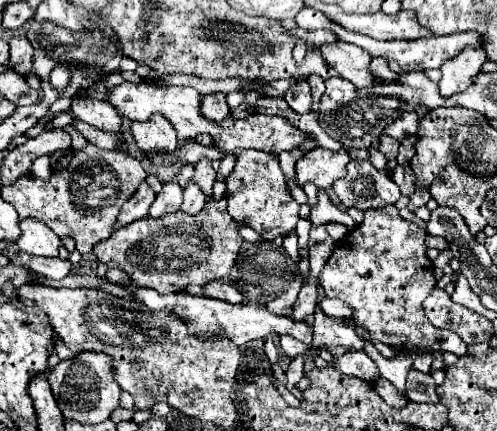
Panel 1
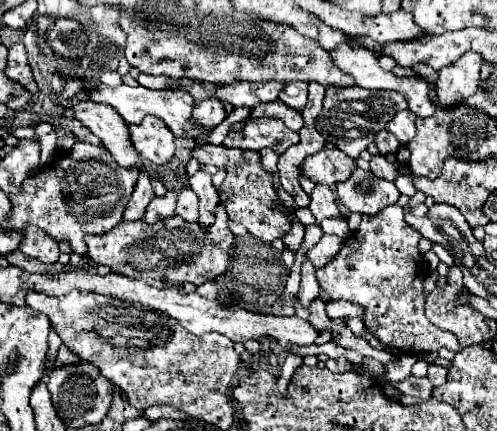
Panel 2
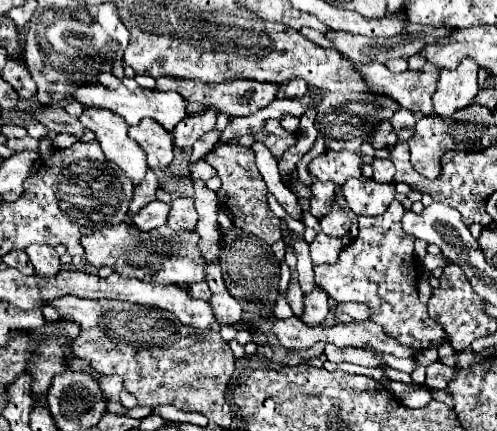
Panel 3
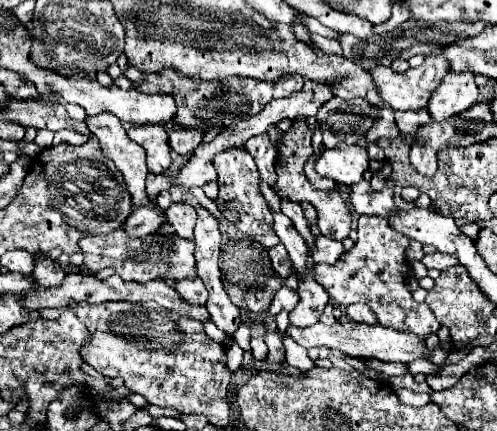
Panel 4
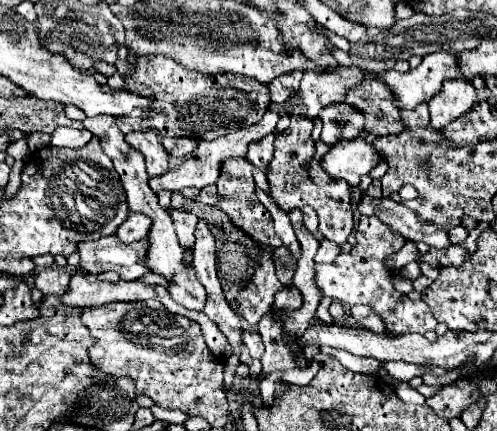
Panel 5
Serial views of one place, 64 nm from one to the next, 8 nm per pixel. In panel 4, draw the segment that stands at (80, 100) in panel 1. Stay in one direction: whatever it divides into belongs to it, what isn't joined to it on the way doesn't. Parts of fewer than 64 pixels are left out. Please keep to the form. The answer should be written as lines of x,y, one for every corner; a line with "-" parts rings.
102,112
102,114
96,114
96,116
86,116
84,122
90,128
90,132
98,138
104,156
110,158
116,164
116,168
122,172
122,176
124,176
124,180
128,184
128,190
132,194
134,206
150,206
150,204
154,204
154,202
150,202
146,198
146,192
144,192
144,180
146,180
146,174
148,174
146,152
144,152
144,148
140,148
140,144
136,144
134,140
128,140
122,122
116,116
108,114
108,112

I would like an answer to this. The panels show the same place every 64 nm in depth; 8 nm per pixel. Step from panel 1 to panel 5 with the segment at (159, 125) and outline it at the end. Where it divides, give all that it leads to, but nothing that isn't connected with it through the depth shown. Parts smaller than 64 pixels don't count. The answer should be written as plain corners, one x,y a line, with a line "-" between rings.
134,130
126,134
126,142
144,154
150,176
168,172
168,152
162,146
162,138
156,130

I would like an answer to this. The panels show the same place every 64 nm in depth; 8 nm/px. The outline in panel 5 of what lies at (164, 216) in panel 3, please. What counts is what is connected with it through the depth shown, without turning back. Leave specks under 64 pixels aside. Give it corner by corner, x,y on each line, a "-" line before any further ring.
130,212
130,216
126,218
126,222
116,230
116,234
120,236
120,240
124,240
126,244
142,240
148,236
152,228
152,218
142,214
142,212

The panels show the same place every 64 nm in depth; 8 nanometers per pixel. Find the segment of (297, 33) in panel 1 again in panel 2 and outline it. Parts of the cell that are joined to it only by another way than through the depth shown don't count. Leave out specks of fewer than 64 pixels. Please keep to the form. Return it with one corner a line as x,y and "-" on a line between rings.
320,24
318,26
318,42
320,42
320,46
324,48
324,50
332,50
332,48
336,48
336,44
340,44
340,42
348,42
350,46
360,46
360,44
352,44
340,30
334,30
334,28
328,28
326,24

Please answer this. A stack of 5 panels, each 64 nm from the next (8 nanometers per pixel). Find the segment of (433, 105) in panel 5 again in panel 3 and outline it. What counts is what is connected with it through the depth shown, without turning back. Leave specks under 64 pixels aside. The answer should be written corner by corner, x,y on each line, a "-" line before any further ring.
464,58
460,62
460,66
454,68
454,70
440,70
438,88
436,88
434,96
432,96
434,114
452,116
456,110
468,106
472,102
472,96
476,96
476,92
478,92
478,70
480,70
480,66
472,58

